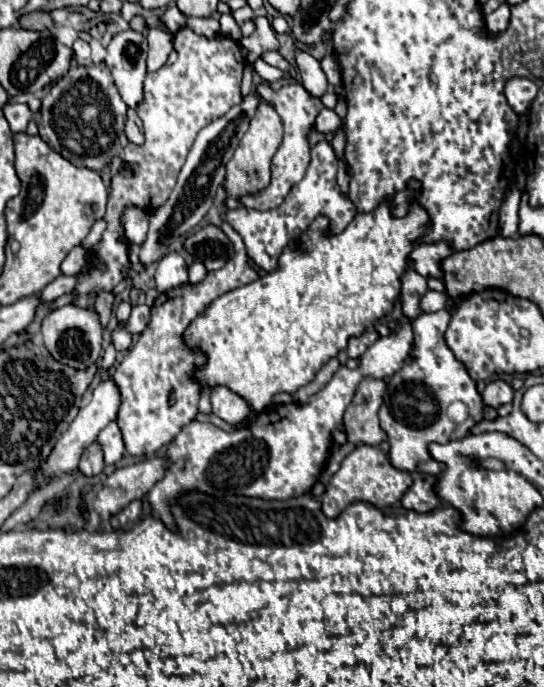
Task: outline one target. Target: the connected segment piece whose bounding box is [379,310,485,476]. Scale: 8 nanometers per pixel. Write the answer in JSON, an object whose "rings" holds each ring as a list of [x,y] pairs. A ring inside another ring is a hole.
{"rings":[[[447,310],[419,314],[415,318],[415,348],[411,350],[407,364],[403,364],[403,368],[395,372],[387,382],[383,404],[379,408],[379,420],[389,442],[387,456],[397,470],[413,472],[417,468],[415,472],[437,476],[443,468],[439,468],[439,464],[435,464],[435,460],[427,456],[427,446],[431,442],[447,444],[451,440],[459,440],[463,438],[463,430],[467,436],[467,432],[485,418],[477,384],[445,344],[443,334],[447,330],[449,318],[451,316]],[[455,400],[463,402],[469,408],[469,418],[465,420],[465,424],[459,424],[447,416],[447,408]]]}

